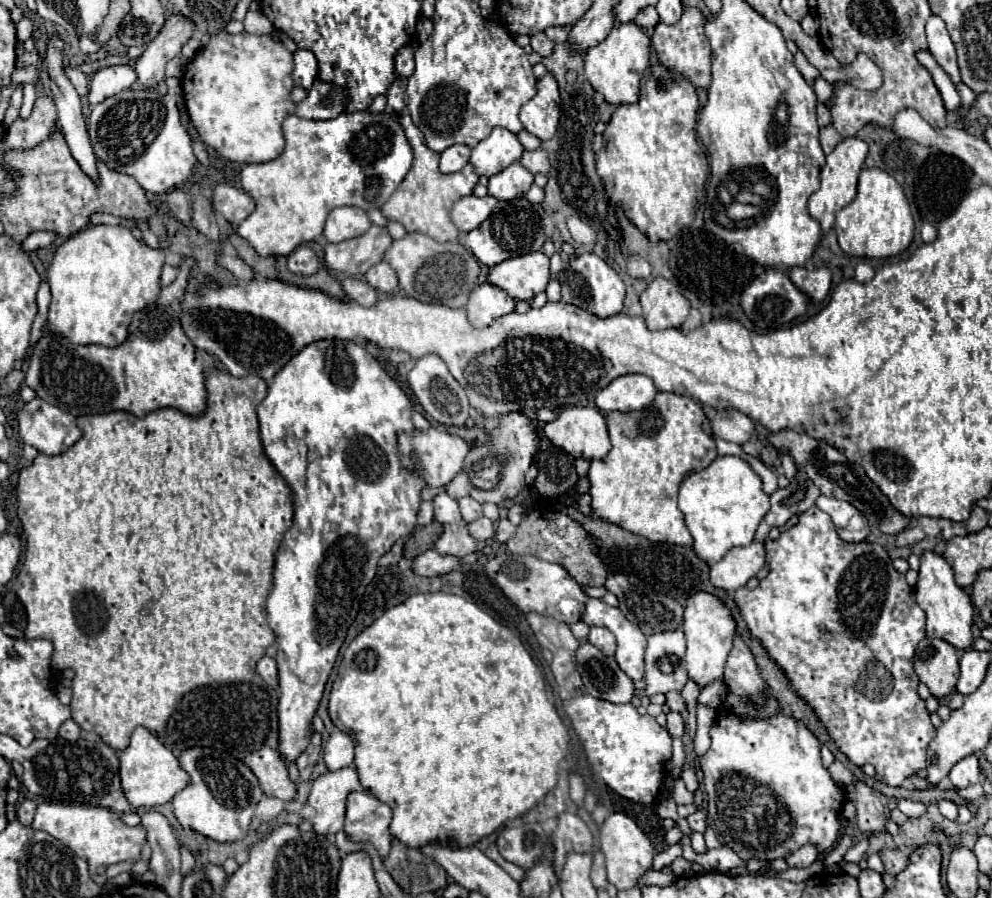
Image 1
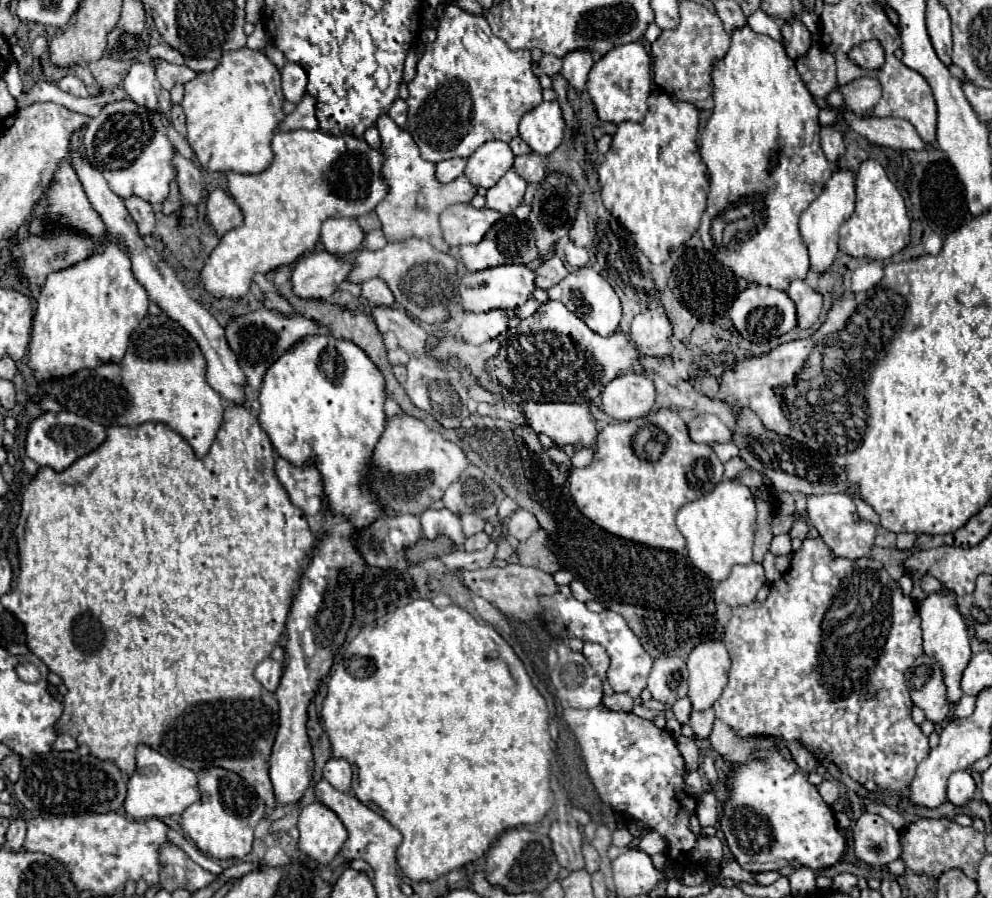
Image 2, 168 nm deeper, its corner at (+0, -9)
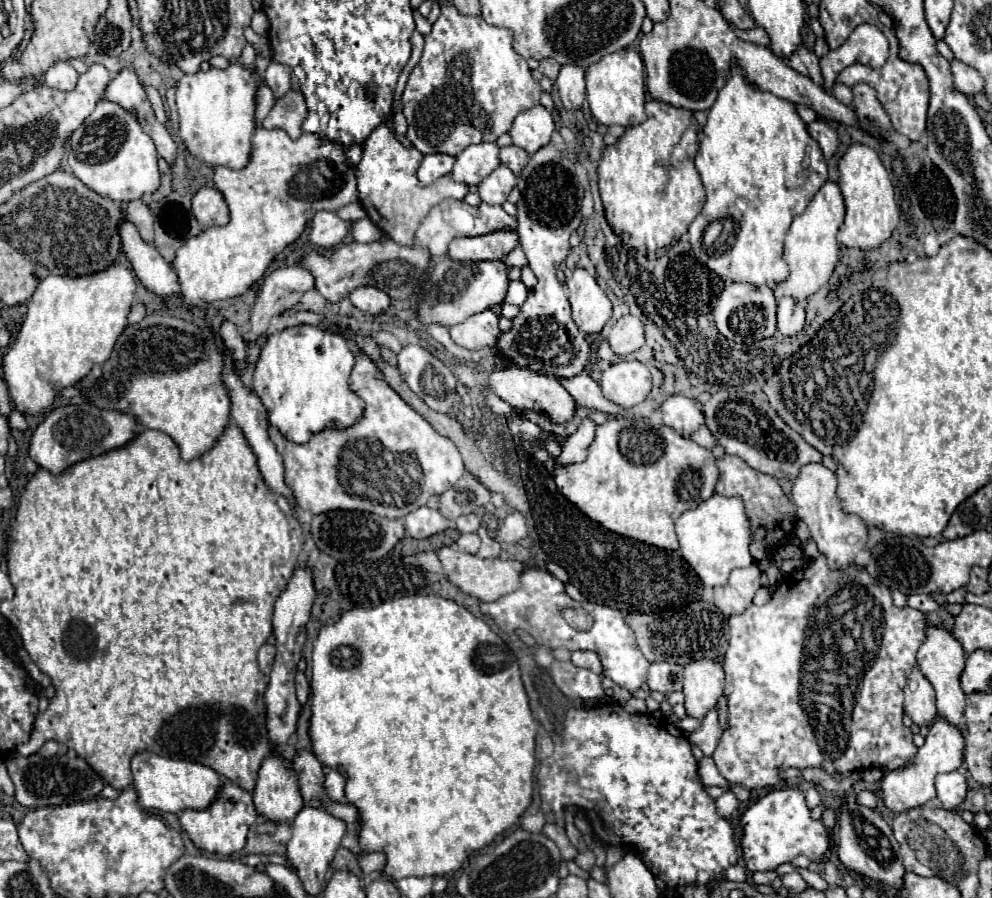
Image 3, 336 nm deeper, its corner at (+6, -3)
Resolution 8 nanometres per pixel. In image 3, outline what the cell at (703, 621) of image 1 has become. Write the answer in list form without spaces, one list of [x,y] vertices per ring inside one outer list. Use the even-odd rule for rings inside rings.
[[[710,658],[690,662],[684,666],[684,708],[692,718],[702,720],[712,708],[716,708],[724,692],[724,670]]]

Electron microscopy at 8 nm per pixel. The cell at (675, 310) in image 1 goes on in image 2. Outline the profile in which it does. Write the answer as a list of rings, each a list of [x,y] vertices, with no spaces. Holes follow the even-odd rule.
[[[664,306],[644,308],[632,320],[630,340],[642,350],[650,350],[652,346],[656,346],[662,340],[668,340],[670,336],[672,336],[672,320],[668,318]]]

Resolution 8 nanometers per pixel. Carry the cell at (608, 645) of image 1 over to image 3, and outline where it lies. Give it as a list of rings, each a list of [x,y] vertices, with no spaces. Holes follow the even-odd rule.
[[[578,650],[572,654],[572,664],[576,664],[578,668],[586,668],[586,670],[592,670],[596,674],[602,674],[602,664],[600,664],[600,658],[596,656],[596,652]]]

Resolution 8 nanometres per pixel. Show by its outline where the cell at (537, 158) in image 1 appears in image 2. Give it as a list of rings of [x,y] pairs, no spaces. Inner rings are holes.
[[[524,154],[524,156],[516,156],[514,160],[514,170],[526,180],[526,182],[542,182],[542,178],[546,178],[546,162],[542,156],[538,154]]]

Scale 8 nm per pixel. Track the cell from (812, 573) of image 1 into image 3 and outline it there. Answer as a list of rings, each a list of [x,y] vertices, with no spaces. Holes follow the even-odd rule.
[[[820,554],[812,560],[804,572],[796,578],[790,578],[790,588],[778,588],[772,594],[772,600],[764,606],[750,606],[744,614],[736,614],[728,618],[730,624],[730,648],[724,658],[724,672],[726,672],[726,688],[724,696],[728,698],[728,730],[722,734],[716,752],[712,754],[720,774],[730,782],[738,784],[746,790],[760,790],[760,788],[774,788],[782,782],[780,768],[822,768],[828,774],[842,774],[848,776],[856,770],[864,768],[880,768],[882,772],[890,772],[908,764],[914,754],[916,746],[912,742],[912,732],[902,724],[902,702],[904,702],[904,684],[912,668],[916,666],[916,652],[920,644],[926,640],[928,620],[920,610],[914,608],[896,608],[890,596],[890,590],[874,580],[862,566],[850,564],[844,570],[832,572],[826,564],[826,558]]]

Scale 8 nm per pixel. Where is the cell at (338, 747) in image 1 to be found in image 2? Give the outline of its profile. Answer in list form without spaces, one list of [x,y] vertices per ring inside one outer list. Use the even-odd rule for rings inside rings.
[[[330,758],[324,766],[324,780],[328,780],[336,790],[348,792],[352,782],[352,766],[344,758]]]

